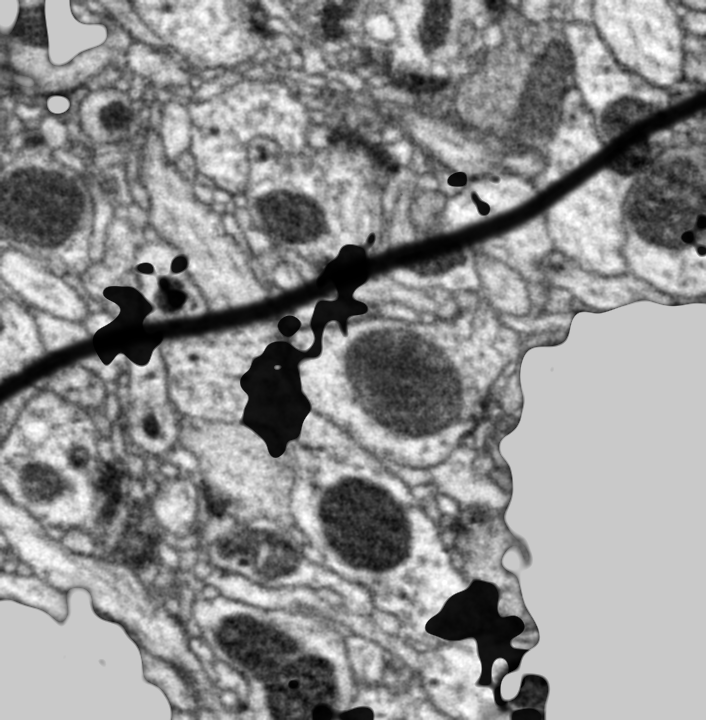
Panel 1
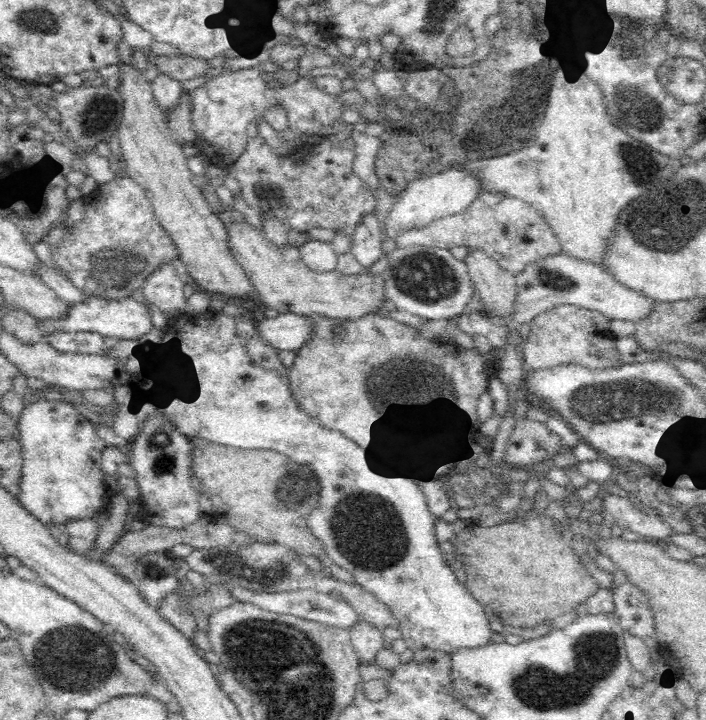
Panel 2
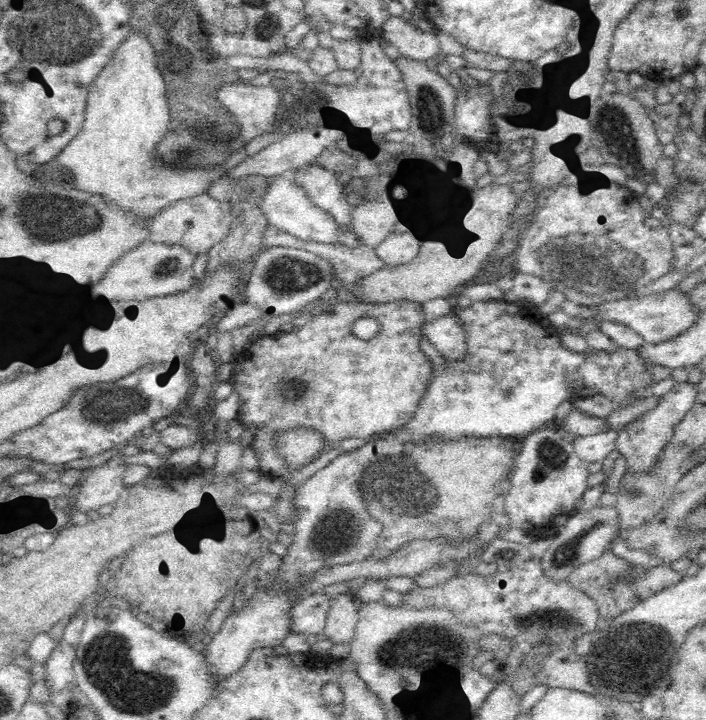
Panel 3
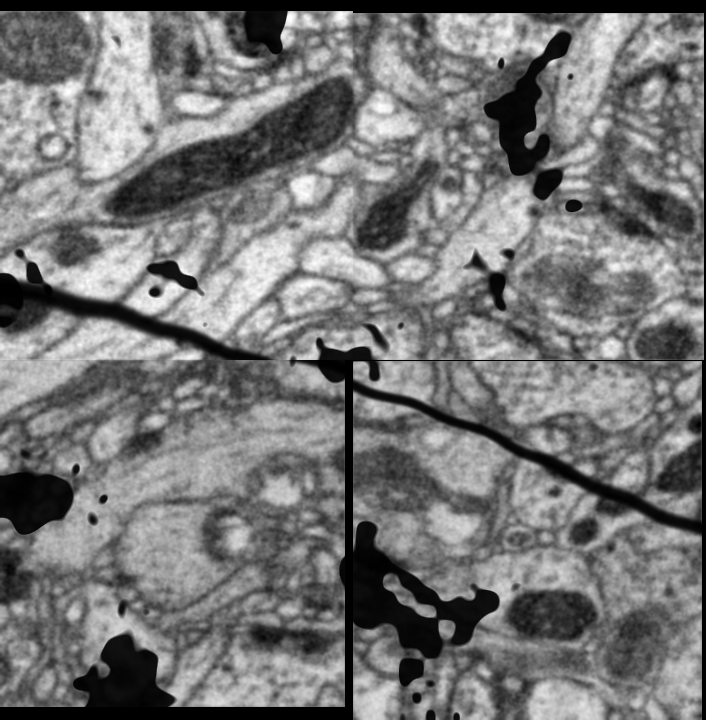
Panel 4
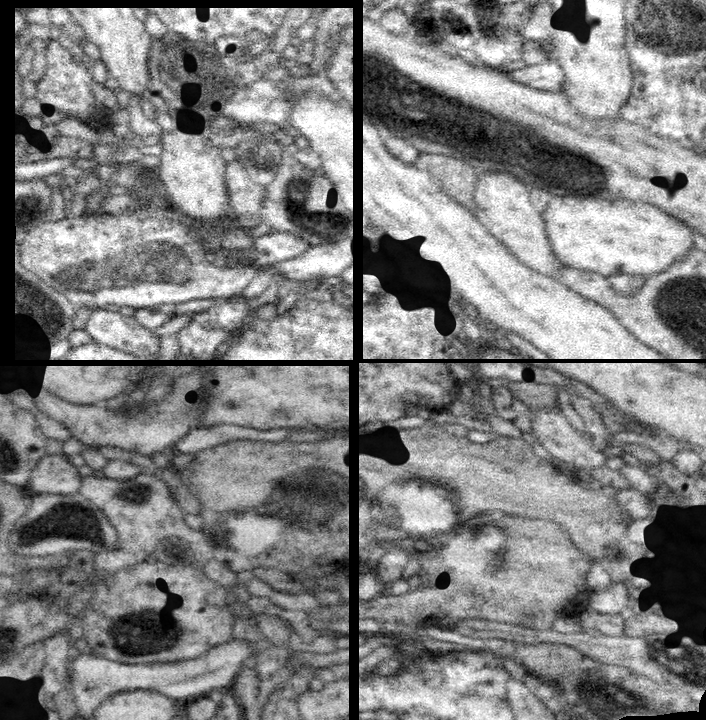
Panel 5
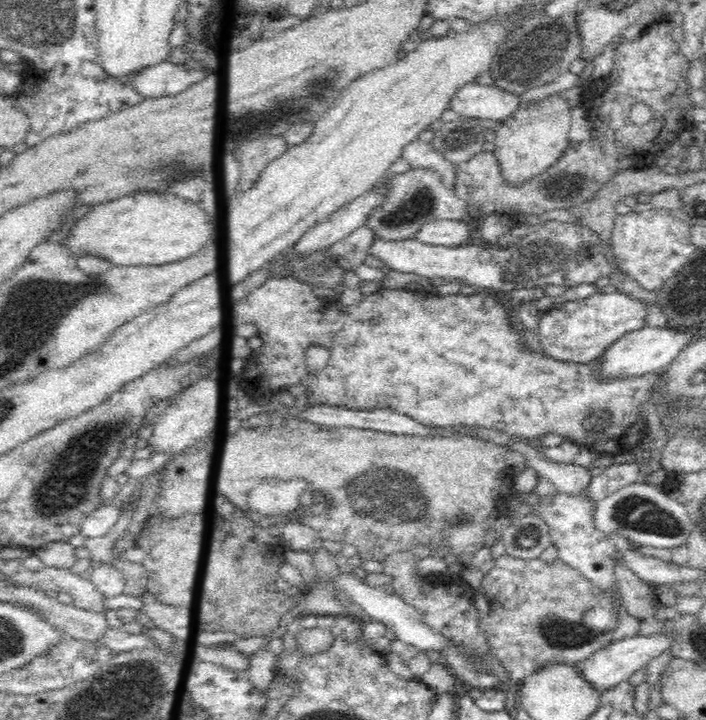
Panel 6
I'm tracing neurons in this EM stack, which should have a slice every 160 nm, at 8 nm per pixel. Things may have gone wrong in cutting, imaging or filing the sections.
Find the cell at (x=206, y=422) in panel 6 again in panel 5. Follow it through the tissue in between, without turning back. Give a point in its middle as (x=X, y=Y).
(x=552, y=428)

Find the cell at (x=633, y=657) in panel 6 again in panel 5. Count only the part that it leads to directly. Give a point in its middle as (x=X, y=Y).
(x=93, y=679)

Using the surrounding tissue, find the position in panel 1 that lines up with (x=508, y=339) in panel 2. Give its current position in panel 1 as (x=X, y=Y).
(x=499, y=318)

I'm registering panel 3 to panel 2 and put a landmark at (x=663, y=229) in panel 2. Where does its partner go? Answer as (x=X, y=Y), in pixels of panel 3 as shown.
(x=42, y=229)

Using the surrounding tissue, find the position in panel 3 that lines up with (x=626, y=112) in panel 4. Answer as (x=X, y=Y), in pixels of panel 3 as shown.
(x=632, y=91)

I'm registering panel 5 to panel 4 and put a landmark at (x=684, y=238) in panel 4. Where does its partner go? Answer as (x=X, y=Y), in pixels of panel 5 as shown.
(x=30, y=223)

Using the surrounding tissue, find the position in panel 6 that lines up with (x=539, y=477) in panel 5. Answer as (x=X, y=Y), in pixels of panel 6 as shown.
(x=191, y=477)

